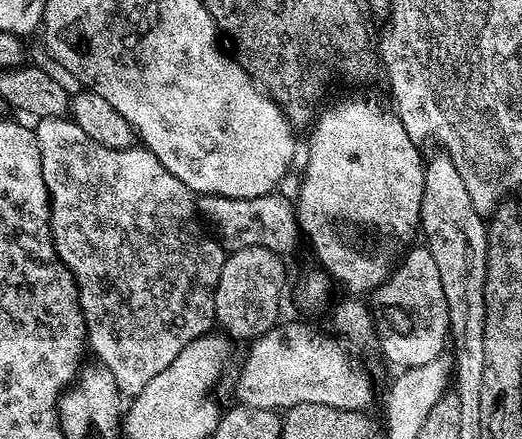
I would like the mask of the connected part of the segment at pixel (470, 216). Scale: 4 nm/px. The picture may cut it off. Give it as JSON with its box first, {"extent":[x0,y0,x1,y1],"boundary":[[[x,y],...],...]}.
{"extent":[420,150,490,338],"boundary":[[[442,150],[436,151],[437,153],[427,159],[425,163],[425,186],[423,190],[423,202],[421,204],[420,212],[420,232],[424,234],[423,239],[426,244],[434,244],[436,246],[436,254],[430,258],[438,270],[439,280],[442,282],[443,294],[447,302],[448,310],[448,324],[449,330],[456,330],[456,336],[458,338],[484,338],[485,332],[485,306],[488,303],[488,298],[484,296],[486,292],[486,278],[490,276],[490,232],[486,230],[485,219],[481,216],[480,212],[470,202],[470,196],[466,193],[465,183],[462,180],[462,176],[458,174],[457,166],[448,154]]]}

